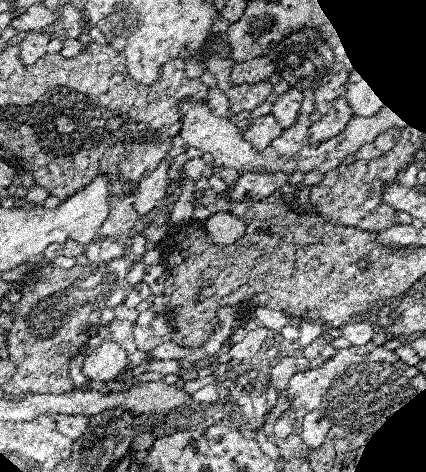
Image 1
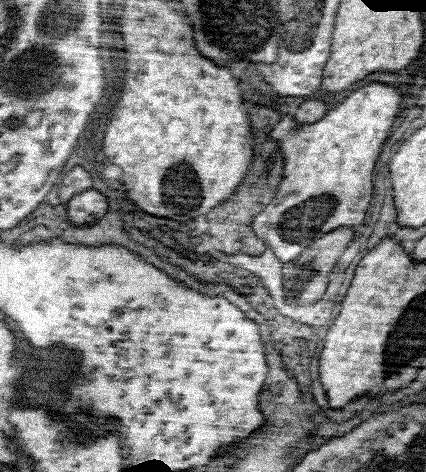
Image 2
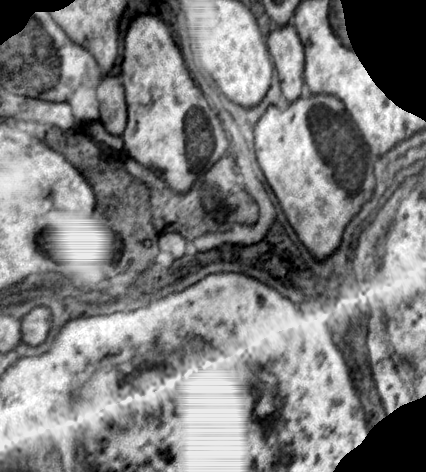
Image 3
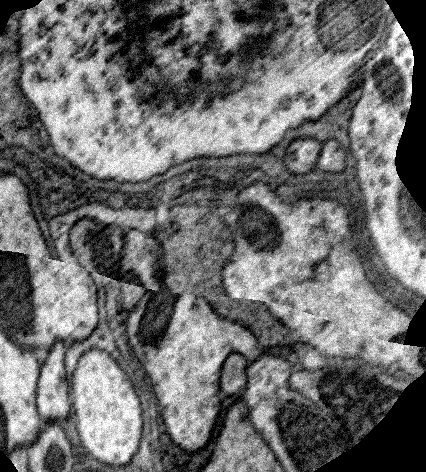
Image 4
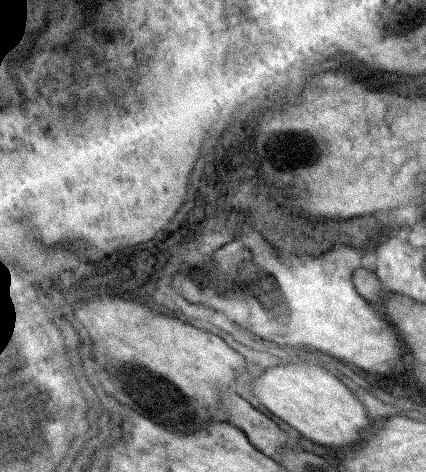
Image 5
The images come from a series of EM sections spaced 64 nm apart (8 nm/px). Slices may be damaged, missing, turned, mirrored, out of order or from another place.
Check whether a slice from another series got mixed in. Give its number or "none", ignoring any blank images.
1

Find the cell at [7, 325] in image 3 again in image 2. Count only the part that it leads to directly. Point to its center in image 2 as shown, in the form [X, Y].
[77, 179]

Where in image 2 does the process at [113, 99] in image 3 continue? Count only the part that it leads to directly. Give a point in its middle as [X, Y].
[310, 112]

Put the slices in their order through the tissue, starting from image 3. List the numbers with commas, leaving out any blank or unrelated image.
3, 4, 5, 2

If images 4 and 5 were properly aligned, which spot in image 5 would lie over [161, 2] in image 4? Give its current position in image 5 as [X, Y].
[51, 88]

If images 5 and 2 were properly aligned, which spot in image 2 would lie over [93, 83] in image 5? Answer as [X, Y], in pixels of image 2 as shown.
[101, 361]

